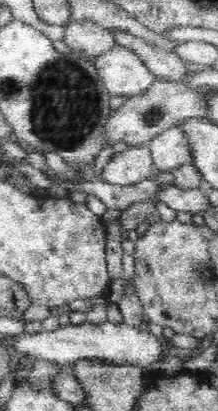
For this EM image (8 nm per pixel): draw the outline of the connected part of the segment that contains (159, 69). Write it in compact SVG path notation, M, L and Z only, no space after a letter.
M116 34L117 43L127 45L127 47L135 47L142 53L143 59L147 61L147 65L151 67L151 71L155 71L157 78L169 76L181 76L186 67L181 63L181 58L177 54L165 54L136 38L130 36L122 36Z

